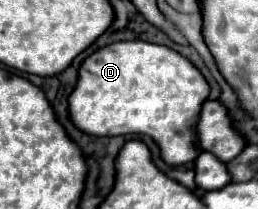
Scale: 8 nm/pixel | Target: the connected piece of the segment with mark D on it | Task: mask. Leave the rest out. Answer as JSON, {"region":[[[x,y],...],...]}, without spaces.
{"region":[[[143,40],[115,42],[81,64],[79,82],[69,96],[69,112],[75,126],[87,134],[147,134],[161,146],[163,160],[179,166],[201,154],[197,122],[209,92],[205,76],[179,52]]]}

